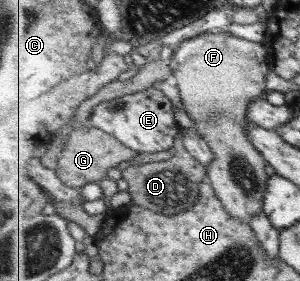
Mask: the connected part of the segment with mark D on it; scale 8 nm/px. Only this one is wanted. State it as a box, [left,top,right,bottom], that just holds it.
[123,147,208,216]

